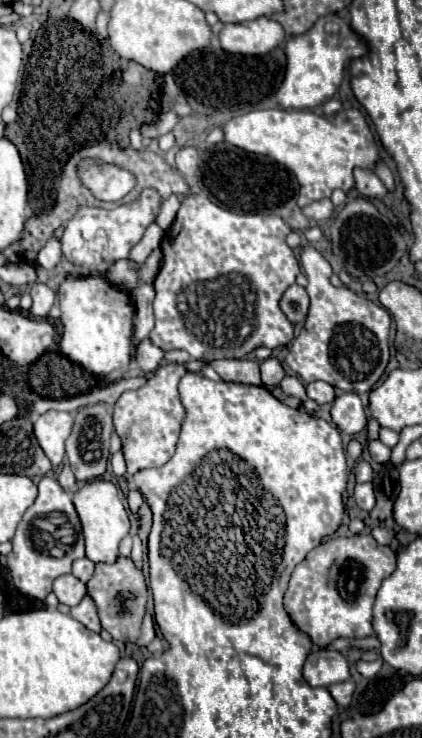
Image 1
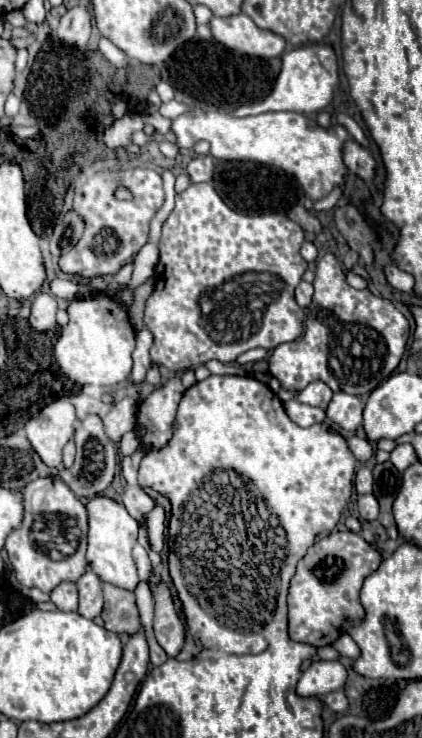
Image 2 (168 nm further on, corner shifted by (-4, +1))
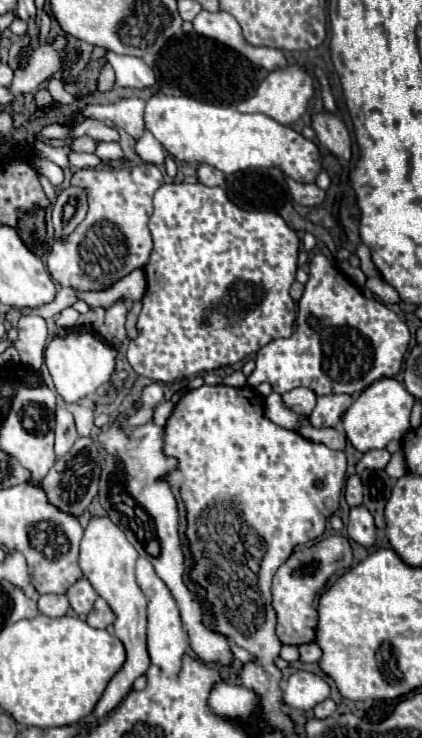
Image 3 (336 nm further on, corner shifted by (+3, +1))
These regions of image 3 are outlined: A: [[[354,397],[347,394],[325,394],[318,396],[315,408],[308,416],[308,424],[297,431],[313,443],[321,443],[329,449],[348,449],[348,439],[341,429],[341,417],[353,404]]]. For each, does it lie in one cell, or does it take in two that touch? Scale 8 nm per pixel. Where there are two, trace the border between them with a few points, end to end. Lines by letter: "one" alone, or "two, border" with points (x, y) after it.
A: two, border (308, 424), (310, 423), (316, 427), (340, 427)

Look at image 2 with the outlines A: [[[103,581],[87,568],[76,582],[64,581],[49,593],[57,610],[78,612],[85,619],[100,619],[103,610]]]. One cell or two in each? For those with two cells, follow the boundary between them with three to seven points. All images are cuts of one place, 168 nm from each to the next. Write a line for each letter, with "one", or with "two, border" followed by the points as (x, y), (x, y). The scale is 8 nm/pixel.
A: two, border (76, 582), (78, 593), (77, 611)

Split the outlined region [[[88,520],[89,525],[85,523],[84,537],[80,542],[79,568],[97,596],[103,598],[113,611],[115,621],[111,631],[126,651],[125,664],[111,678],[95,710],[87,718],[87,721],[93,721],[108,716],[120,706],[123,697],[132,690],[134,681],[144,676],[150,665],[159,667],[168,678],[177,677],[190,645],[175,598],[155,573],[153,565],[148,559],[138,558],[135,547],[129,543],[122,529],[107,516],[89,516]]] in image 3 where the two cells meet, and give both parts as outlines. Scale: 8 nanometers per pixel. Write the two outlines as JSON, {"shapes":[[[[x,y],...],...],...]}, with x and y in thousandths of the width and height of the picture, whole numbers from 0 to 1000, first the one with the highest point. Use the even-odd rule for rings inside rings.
{"shapes":[[[[211,699],[211,711],[201,709],[199,728],[190,734],[185,764],[197,779],[225,798],[232,809],[256,817],[273,833],[263,848],[268,859],[291,871],[299,882],[299,896],[280,912],[263,919],[244,943],[235,947],[218,969],[206,977],[230,976],[256,970],[277,957],[284,957],[291,944],[313,935],[318,923],[341,916],[358,897],[346,874],[346,844],[351,816],[322,787],[322,762],[327,749],[296,728],[289,717],[265,709],[254,699]]],[[[327,756],[322,762],[322,787],[351,816],[346,836],[346,874],[358,900],[377,904],[398,919],[415,919],[431,907],[431,894],[450,878],[445,860],[436,852],[429,832],[415,810],[391,789],[367,776],[351,757]]]]}

